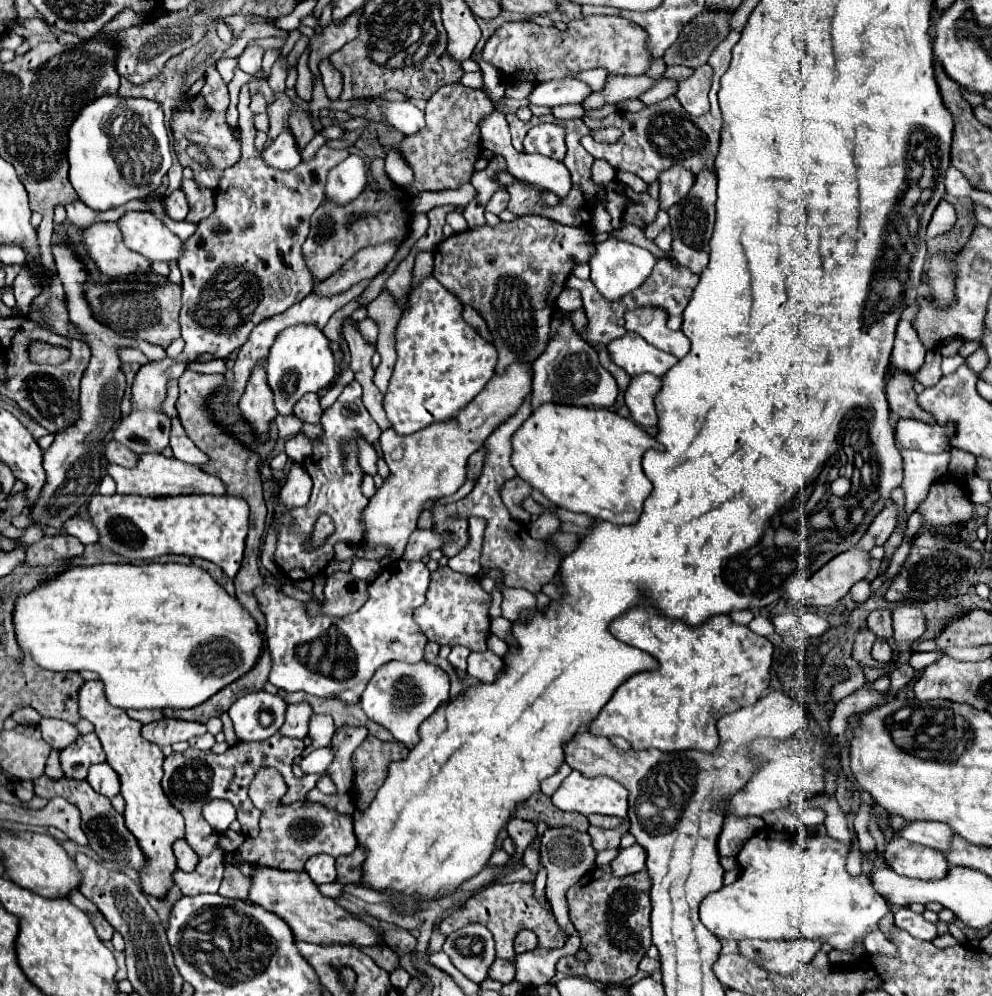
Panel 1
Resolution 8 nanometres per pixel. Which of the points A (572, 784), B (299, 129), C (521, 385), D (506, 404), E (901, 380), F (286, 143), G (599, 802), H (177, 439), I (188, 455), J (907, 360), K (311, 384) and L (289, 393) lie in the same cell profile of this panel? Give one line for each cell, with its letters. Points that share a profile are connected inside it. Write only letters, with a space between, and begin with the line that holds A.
A G
B
C D
E
F
H I
J
K L

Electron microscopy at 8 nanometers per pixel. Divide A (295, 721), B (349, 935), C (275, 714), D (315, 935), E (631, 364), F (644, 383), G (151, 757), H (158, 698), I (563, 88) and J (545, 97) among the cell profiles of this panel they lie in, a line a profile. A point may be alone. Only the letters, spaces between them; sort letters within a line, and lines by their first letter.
A
B D
C
E
F
G
H
I J

